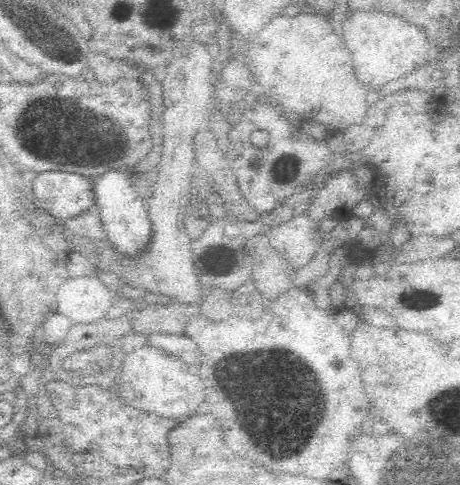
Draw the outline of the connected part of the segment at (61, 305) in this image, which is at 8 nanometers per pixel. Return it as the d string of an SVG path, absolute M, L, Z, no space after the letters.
M90 275L68 277L56 289L56 299L60 313L78 323L98 321L112 303L102 281Z

